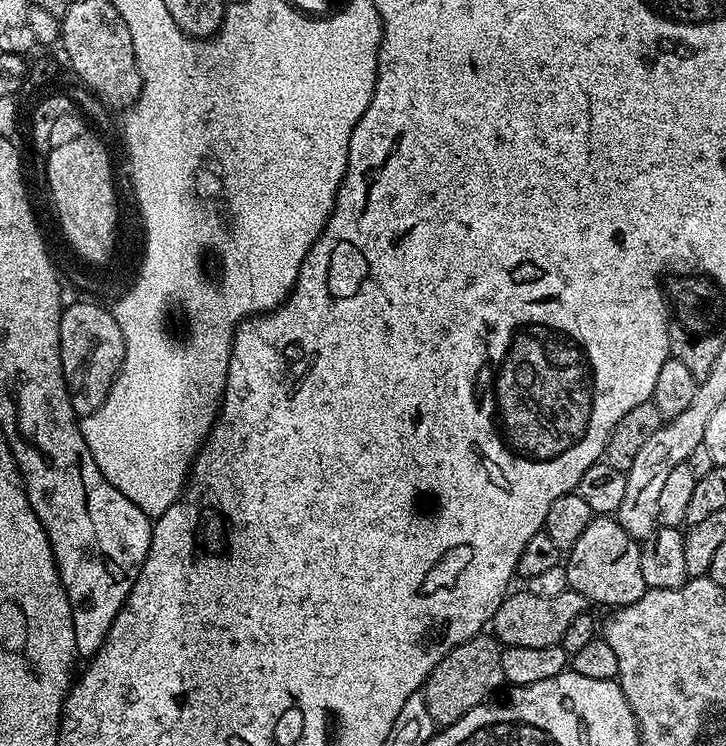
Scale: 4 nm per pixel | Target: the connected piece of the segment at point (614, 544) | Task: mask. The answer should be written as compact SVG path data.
M597 515L582 532L582 538L574 542L572 548L566 552L566 567L568 569L569 589L584 596L585 601L596 604L609 604L609 609L623 608L630 602L638 602L642 594L648 591L646 582L642 578L642 562L640 561L641 541L636 540L620 525L619 520L611 515Z

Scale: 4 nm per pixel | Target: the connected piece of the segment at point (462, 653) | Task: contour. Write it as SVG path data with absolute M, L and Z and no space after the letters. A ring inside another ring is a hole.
M481 634L472 640L458 645L428 676L422 689L426 698L426 710L430 710L430 718L434 718L437 726L447 726L458 722L470 710L479 704L491 701L506 681L502 674L502 645L495 635Z

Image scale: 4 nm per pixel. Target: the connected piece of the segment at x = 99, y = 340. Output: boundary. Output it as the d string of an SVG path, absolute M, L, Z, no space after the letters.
M77 300L61 309L59 322L59 361L71 406L78 418L92 416L109 394L113 378L125 358L125 336L115 313L94 300Z

